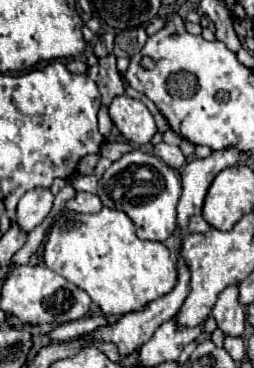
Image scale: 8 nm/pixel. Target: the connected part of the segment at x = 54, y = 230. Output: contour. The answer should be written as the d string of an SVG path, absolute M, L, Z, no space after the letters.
M102 207L102 211L94 215L74 213L70 209L62 211L54 223L50 225L50 233L44 245L42 261L48 269L60 273L64 279L72 281L76 287L86 291L90 299L102 309L104 315L124 315L132 311L142 311L148 303L170 293L178 279L176 263L170 257L170 251L164 243L158 241L142 241L136 237L136 225L124 211L114 211Z

